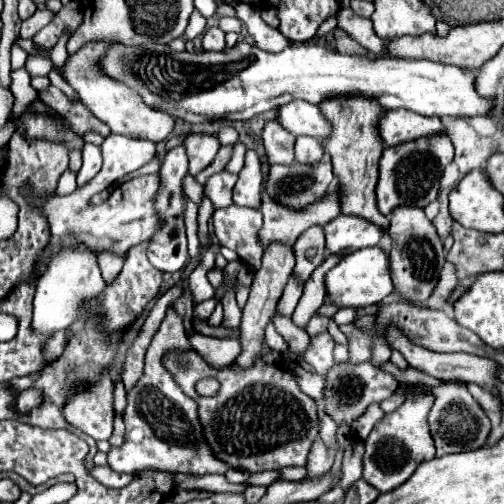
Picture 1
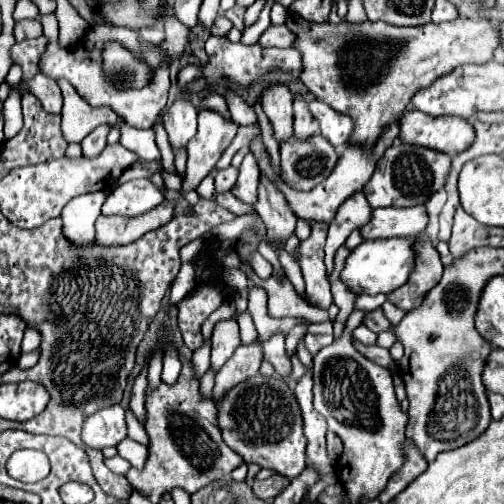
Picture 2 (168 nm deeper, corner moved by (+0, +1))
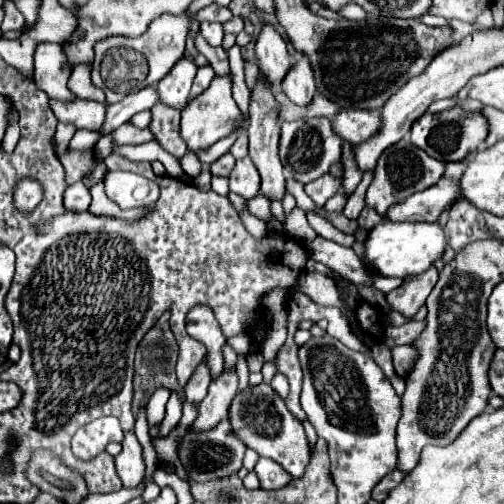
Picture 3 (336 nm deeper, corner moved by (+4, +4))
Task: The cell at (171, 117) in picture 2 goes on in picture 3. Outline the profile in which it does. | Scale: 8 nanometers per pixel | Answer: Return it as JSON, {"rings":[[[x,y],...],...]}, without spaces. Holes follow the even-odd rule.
{"rings":[[[188,58],[176,62],[176,66],[158,82],[160,104],[168,104],[168,108],[176,108],[178,112],[184,112],[190,100],[190,88],[196,70],[198,70],[196,64]]]}

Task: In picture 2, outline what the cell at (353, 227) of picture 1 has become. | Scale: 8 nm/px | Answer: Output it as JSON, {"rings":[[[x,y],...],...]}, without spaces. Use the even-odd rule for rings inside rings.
{"rings":[[[424,205],[374,209],[368,225],[362,227],[364,239],[386,239],[392,235],[420,235],[428,227]]]}

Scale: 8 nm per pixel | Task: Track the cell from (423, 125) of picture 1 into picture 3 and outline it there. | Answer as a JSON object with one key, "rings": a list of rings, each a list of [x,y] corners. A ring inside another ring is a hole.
{"rings":[[[452,108],[440,114],[426,112],[412,124],[412,136],[410,142],[418,148],[422,148],[428,156],[442,160],[442,162],[460,162],[468,154],[476,152],[476,148],[484,142],[488,134],[488,124],[482,114],[470,114],[464,108]]]}

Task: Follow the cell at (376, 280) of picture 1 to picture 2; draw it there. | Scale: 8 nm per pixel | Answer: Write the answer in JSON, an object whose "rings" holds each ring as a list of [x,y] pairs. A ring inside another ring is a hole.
{"rings":[[[390,237],[390,239],[368,239],[356,249],[352,249],[350,257],[346,259],[346,267],[342,271],[344,283],[356,291],[358,295],[368,293],[390,293],[398,287],[402,287],[410,273],[414,271],[414,243],[416,237]]]}

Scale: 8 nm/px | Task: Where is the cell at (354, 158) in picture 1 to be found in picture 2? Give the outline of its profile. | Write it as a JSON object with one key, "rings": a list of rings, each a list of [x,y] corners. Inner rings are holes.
{"rings":[[[288,13],[288,19],[284,23],[294,35],[294,47],[302,55],[302,75],[306,89],[332,109],[352,115],[356,121],[354,133],[350,143],[358,143],[364,147],[370,147],[382,129],[400,115],[410,99],[414,97],[420,87],[430,87],[438,77],[454,71],[458,65],[466,63],[488,63],[494,55],[494,49],[500,45],[500,31],[490,21],[474,21],[458,17],[450,23],[426,23],[418,27],[396,27],[384,21],[362,21],[362,23],[314,23],[306,21],[302,17],[296,17],[294,13]]]}

